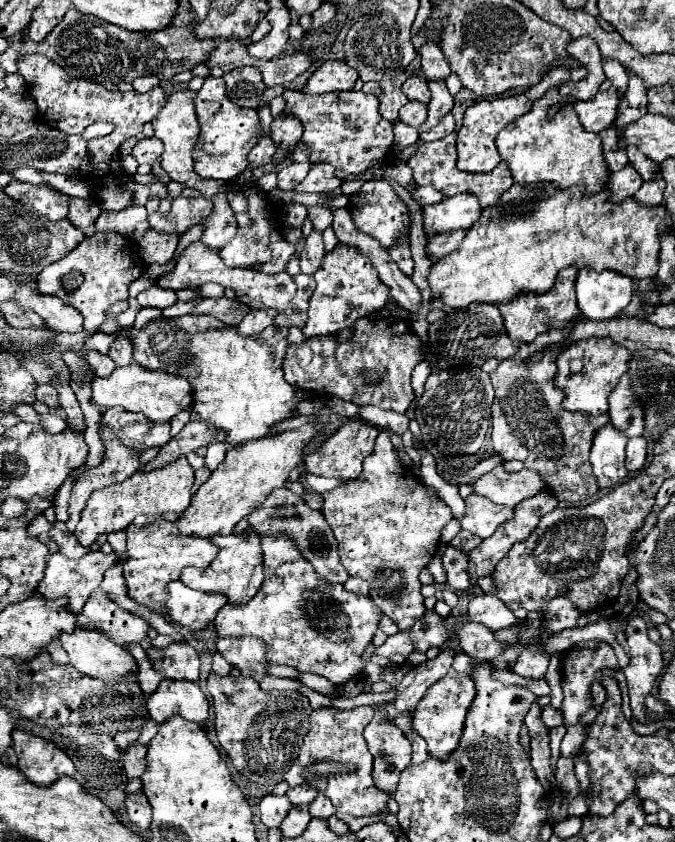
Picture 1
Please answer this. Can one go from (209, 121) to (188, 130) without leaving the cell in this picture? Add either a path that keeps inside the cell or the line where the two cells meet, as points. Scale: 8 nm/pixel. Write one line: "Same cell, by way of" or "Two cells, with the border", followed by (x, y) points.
Two cells, with the border (196, 92), (194, 107), (199, 121), (200, 134), (194, 151), (195, 172), (201, 178), (222, 180), (231, 184)

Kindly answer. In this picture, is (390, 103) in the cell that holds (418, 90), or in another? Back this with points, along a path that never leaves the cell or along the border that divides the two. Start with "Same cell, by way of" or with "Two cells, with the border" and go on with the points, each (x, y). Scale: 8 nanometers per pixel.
Two cells, with the border (408, 101), (407, 95), (403, 92), (402, 87), (405, 83), (405, 80), (409, 78), (409, 75)

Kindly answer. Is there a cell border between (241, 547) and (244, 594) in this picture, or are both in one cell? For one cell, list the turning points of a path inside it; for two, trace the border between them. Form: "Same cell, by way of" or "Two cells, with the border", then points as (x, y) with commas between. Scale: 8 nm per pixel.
Same cell, by way of (236, 572)

